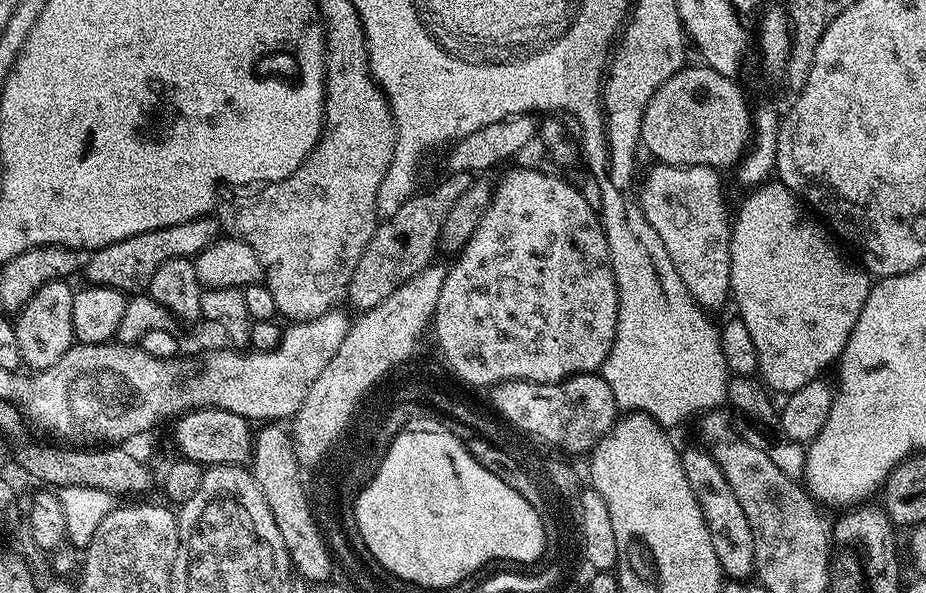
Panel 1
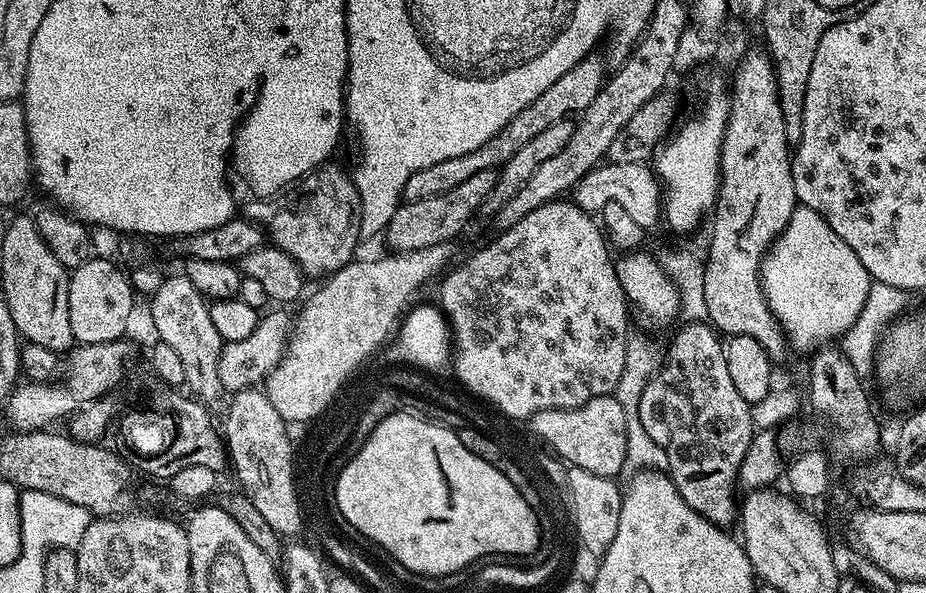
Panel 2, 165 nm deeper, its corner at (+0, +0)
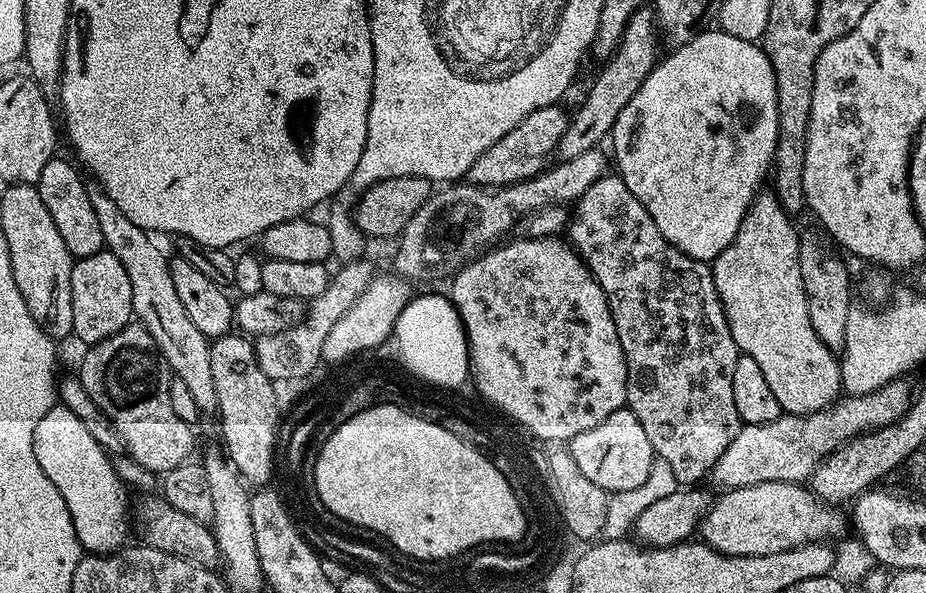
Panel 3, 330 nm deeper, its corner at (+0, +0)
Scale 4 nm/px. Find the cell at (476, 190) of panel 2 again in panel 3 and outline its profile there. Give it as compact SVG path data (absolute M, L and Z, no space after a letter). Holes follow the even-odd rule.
M559 103L547 104L534 110L534 114L526 114L526 118L522 118L522 122L518 122L510 134L502 134L502 138L498 138L490 150L478 154L474 166L470 166L468 171L467 183L483 188L501 188L528 180L549 167L550 161L557 155L562 134L566 134L570 119L569 113L564 113L560 107Z

